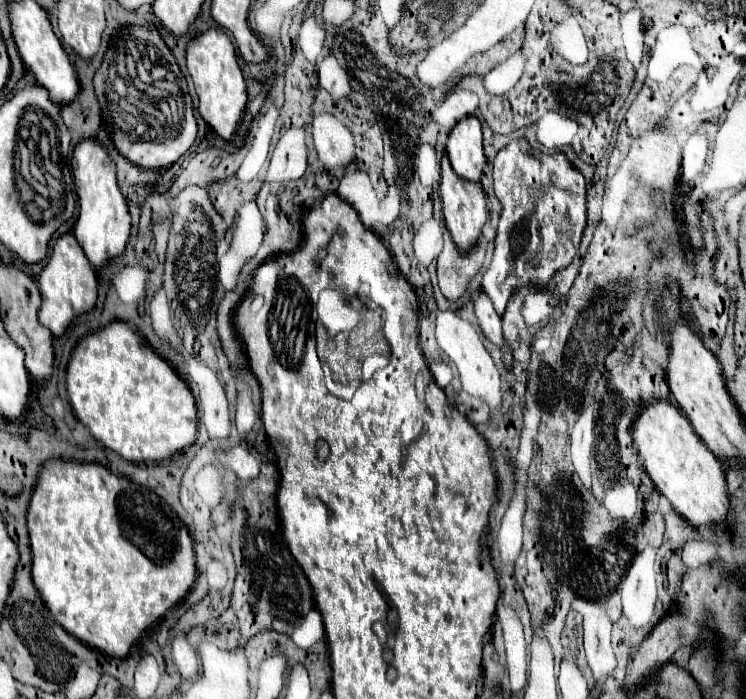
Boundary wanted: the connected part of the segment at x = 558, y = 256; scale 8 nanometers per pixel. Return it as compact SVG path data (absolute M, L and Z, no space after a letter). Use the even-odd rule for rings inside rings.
M524 137L514 139L496 155L494 193L502 205L502 213L500 213L498 233L494 241L496 245L494 257L488 271L482 277L482 291L492 299L498 315L502 315L516 289L546 289L552 277L574 261L588 221L588 201L586 201L584 177L568 161L568 157L562 151L552 155L544 155L544 153L534 155L530 143Z

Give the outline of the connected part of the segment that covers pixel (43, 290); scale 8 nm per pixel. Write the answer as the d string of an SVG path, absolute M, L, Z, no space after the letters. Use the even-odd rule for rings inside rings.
M64 233L56 239L52 253L48 257L48 263L44 265L36 281L38 281L40 295L42 295L42 307L38 311L38 319L42 321L44 327L52 331L54 337L60 337L76 315L86 313L96 305L96 295L98 295L96 271L86 259L86 255L82 253L72 233Z

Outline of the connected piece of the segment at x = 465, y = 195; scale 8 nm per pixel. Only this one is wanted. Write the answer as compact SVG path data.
M444 153L442 157L442 181L440 181L440 199L442 199L442 213L444 213L444 221L446 227L454 239L454 243L458 243L460 251L468 251L480 237L482 225L488 221L488 205L486 205L486 195L482 191L480 183L472 183L466 181L462 177L456 175L456 171L450 165L448 155Z

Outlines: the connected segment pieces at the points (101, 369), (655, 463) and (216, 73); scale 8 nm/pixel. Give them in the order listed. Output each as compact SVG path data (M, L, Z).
M112 321L100 331L88 333L78 341L66 369L66 387L78 421L92 433L96 441L122 455L126 461L162 461L196 441L198 419L194 395L190 393L188 385L172 371L172 367L160 355L156 355L148 341L130 329L128 323Z
M670 401L644 405L634 419L632 437L648 477L690 525L726 523L730 499L722 465L714 459L714 453L704 447L704 441L696 435L692 423L676 405Z
M208 29L208 31L200 33L186 47L186 63L188 63L188 71L190 71L190 77L196 87L200 115L220 137L230 139L232 133L236 131L236 127L242 119L242 113L246 109L246 103L248 103L246 83L244 83L242 71L238 67L234 45L232 45L230 37L222 29Z

